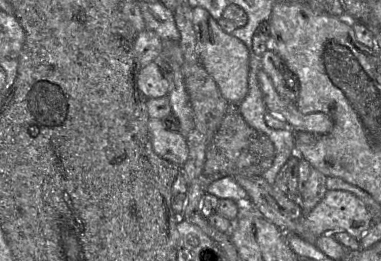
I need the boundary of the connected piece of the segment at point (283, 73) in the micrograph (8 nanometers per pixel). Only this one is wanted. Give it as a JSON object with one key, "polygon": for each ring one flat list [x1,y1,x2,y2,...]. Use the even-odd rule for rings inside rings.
{"polygon":[[273,50,261,55,262,70,271,78,277,92,285,99,296,102,299,93,299,79,284,60]]}

